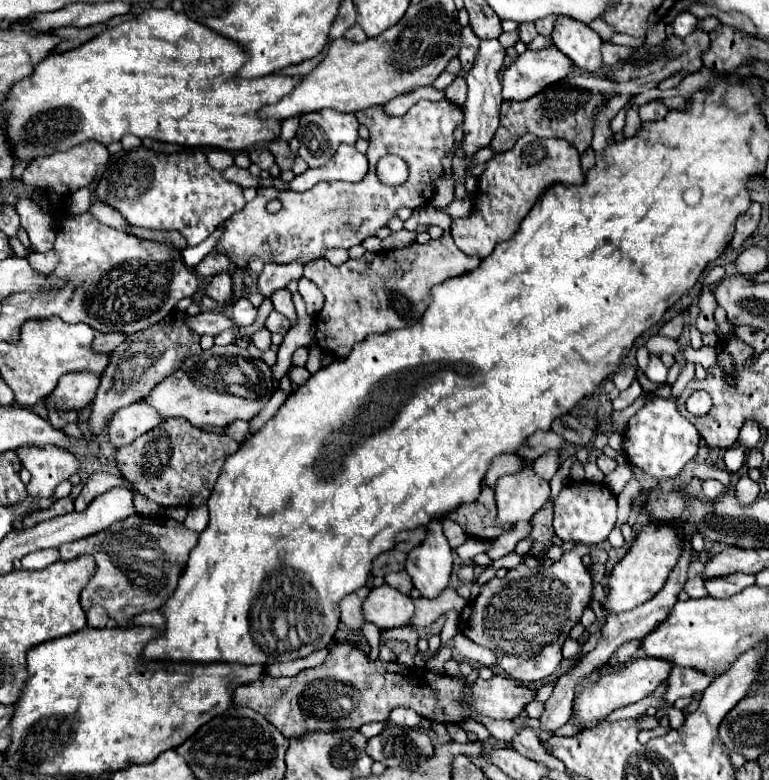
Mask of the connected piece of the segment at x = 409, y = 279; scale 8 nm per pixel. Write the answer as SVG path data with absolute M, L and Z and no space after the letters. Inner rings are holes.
M444 231L440 239L422 245L412 243L404 249L364 253L360 259L348 259L338 267L326 259L310 261L304 267L304 277L314 281L326 297L322 311L314 317L316 343L324 353L346 357L356 343L372 333L386 333L414 325L428 309L434 285L464 275L478 265L480 257L462 253L454 245L450 231Z

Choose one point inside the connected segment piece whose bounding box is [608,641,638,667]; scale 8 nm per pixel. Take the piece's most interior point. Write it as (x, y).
(626, 652)

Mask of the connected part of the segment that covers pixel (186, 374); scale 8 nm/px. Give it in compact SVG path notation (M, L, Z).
M186 359L178 371L174 371L170 377L160 381L150 391L150 395L144 397L144 403L154 407L160 417L182 417L182 419L190 421L194 427L214 425L214 427L222 429L228 423L232 423L234 419L250 421L268 403L268 399L272 395L272 371L266 365L264 365L264 399L262 397L260 399L244 399L244 397L236 397L230 393L220 393L216 389L208 389L202 383L192 379L190 369L192 369L192 361Z

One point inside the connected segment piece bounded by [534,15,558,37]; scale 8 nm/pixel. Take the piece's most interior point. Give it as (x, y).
(544, 26)

